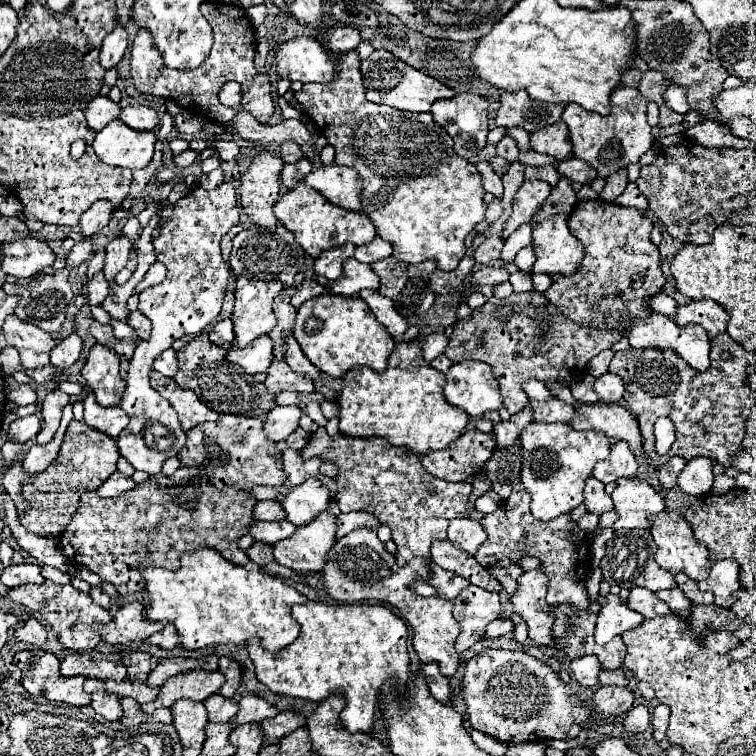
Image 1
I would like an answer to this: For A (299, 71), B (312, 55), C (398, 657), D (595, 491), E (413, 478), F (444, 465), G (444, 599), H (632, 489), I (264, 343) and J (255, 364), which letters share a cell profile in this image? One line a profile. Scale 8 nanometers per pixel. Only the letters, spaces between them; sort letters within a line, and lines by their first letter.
A B
C
D
E
F
G
H
I J

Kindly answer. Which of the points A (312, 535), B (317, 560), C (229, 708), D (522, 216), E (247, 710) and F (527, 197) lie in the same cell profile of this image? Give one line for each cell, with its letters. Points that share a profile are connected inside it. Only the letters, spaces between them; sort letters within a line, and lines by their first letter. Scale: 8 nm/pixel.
A B
C
D F
E

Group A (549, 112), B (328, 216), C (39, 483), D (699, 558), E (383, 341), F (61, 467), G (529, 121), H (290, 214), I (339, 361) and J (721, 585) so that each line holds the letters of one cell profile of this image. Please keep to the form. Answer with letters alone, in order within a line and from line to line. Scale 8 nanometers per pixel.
A G
B H
C F
D
E I
J

